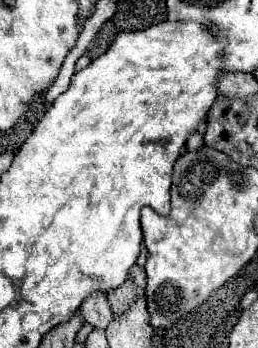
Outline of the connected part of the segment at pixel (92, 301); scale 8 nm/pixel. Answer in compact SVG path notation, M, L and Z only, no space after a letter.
M95 292L89 296L87 302L81 304L81 314L85 318L85 322L93 324L95 328L107 328L107 324L111 322L111 308L109 308L109 300L105 292Z

